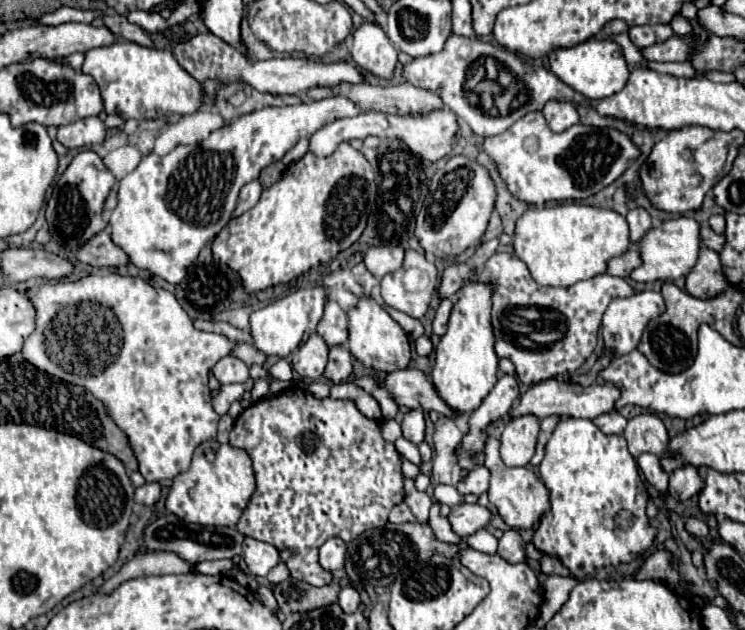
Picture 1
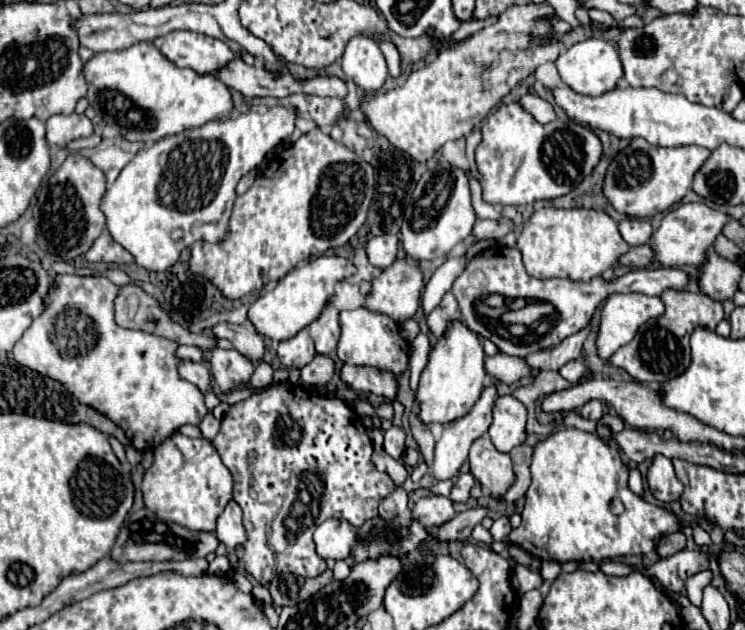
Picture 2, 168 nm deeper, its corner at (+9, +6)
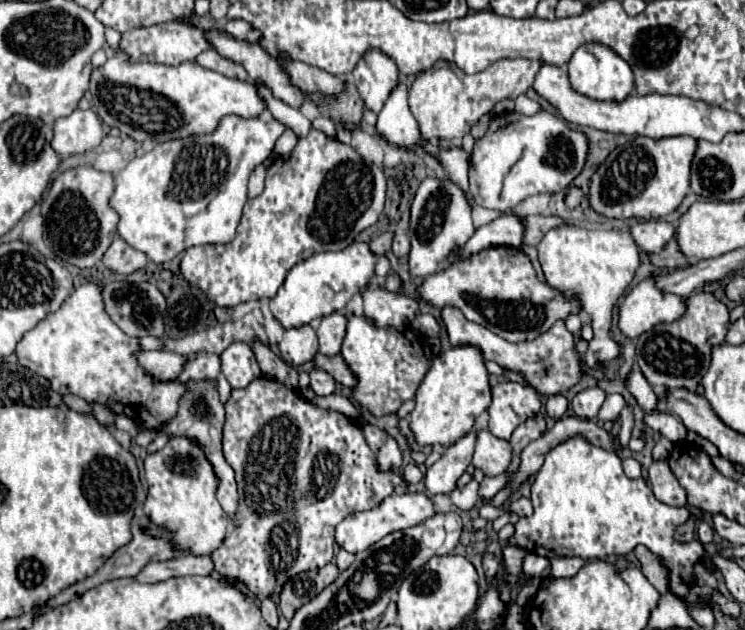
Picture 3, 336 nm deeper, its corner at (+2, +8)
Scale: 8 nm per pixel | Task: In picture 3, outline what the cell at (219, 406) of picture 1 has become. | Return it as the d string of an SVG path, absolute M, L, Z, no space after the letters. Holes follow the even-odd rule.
M141 350L141 352L137 352L137 362L141 364L141 368L145 368L145 372L149 372L149 376L167 382L167 380L177 378L177 374L183 370L183 364L187 362L187 358L183 358L175 352Z

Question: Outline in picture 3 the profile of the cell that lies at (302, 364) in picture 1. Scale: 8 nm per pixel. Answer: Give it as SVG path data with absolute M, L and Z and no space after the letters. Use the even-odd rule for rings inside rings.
M305 324L299 328L285 330L283 340L279 342L281 358L291 366L301 366L305 362L311 362L317 354L317 334L315 330Z

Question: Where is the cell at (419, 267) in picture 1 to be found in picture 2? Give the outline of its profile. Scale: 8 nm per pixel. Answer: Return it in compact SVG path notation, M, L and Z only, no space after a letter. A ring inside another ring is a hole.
M394 260L390 268L382 270L382 274L372 280L372 294L366 298L366 308L388 314L394 322L402 324L416 314L422 286L418 260Z

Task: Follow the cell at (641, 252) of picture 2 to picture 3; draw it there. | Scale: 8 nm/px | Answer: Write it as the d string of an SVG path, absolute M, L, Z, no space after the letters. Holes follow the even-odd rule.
M673 238L673 242L669 242L665 246L665 250L661 254L651 254L649 258L651 258L651 262L655 266L669 268L669 270L673 270L673 268L685 268L685 266L691 264L691 260L677 248L677 240L675 238Z

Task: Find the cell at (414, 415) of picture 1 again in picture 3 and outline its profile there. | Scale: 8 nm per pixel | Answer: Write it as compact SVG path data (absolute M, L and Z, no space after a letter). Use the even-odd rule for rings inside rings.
M387 438L387 442L381 446L381 450L377 452L377 466L379 470L393 470L393 472L399 472L401 468L401 450L395 442L395 438Z

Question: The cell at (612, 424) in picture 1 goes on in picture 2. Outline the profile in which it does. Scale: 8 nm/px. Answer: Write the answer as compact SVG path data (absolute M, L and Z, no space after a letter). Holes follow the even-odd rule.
M590 400L588 404L582 406L580 414L582 414L584 418L588 418L588 420L600 420L600 418L604 416L604 406L602 406L600 400Z

